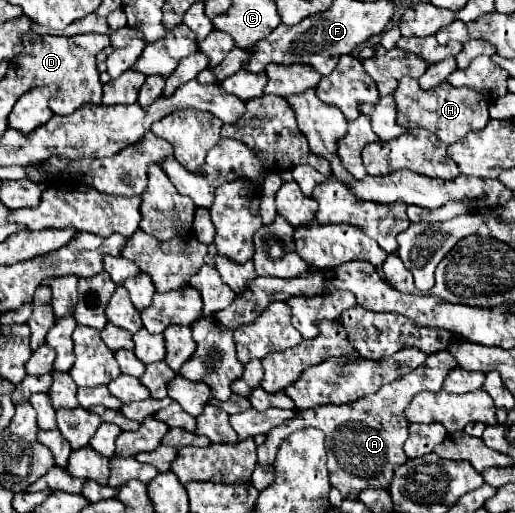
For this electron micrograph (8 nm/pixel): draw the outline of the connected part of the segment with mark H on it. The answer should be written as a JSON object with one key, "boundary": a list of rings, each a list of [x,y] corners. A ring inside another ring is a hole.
{"boundary":[[[412,77],[400,79],[396,91],[394,91],[394,101],[398,107],[398,125],[404,129],[426,129],[432,131],[440,141],[446,145],[452,145],[460,139],[464,139],[470,131],[482,129],[490,115],[488,115],[488,105],[490,101],[476,89],[462,87],[456,89],[450,83],[440,83],[440,87],[424,91],[420,89],[418,81]]]}

